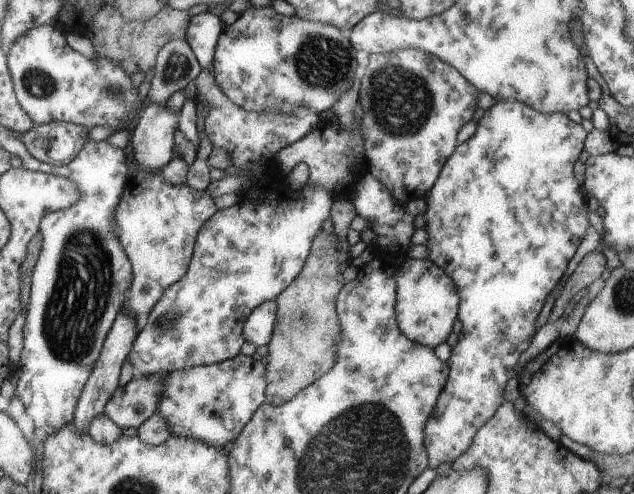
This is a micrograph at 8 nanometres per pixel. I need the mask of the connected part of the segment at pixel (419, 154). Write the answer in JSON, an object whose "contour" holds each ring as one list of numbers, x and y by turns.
{"contour":[[408,48,399,51,391,51,383,54,369,55,369,64,367,64,366,72,361,81,359,81,359,109,361,113,361,128,363,128,364,144,365,144,365,162,367,172,371,173,379,181,383,182,383,186,391,190,391,194,399,204,406,205,410,200,417,198,426,198,429,191,436,184,436,180,440,178,440,172,444,168,444,164,451,158,453,151,457,146,457,132,473,118,475,110,478,108,480,91,473,85,462,73,457,72,456,68,441,60,438,56,433,56,421,49]]}

